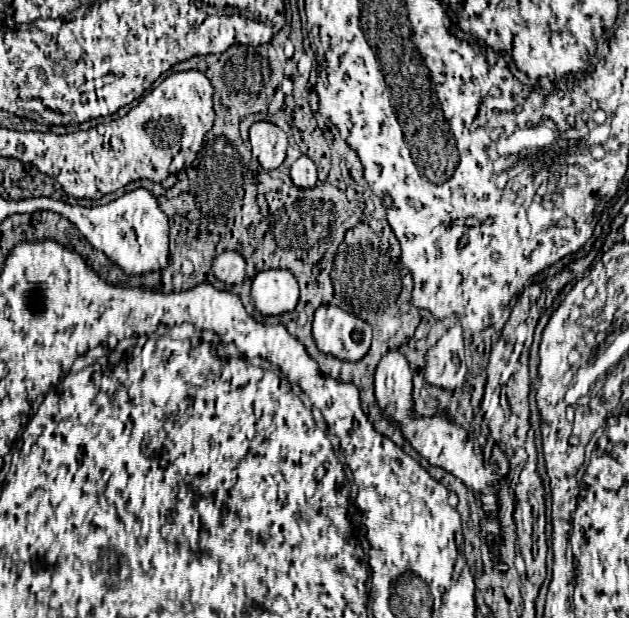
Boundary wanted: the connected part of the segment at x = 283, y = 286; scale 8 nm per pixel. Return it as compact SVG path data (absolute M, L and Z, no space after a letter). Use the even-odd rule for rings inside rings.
M271 269L255 275L251 299L261 315L281 315L293 311L299 301L297 279L289 271Z

